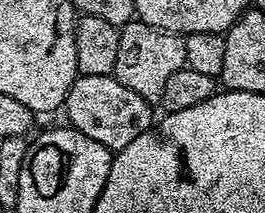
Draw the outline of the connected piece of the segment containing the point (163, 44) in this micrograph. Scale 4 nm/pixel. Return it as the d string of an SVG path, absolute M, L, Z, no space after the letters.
M132 20L120 29L113 77L125 84L129 92L137 92L137 96L145 101L152 104L162 103L169 76L173 76L173 72L185 65L185 44L180 35L171 34L168 30L158 30L138 20Z

